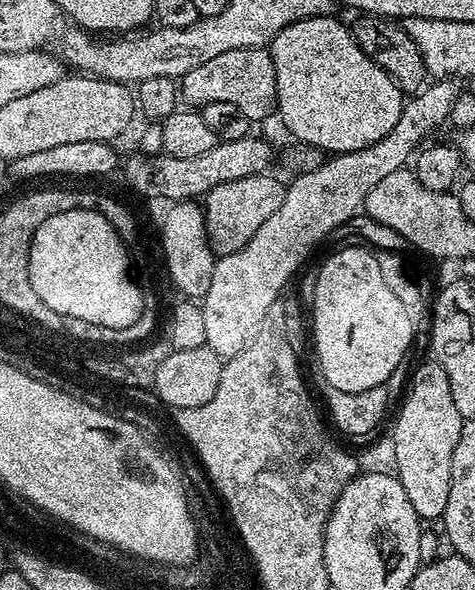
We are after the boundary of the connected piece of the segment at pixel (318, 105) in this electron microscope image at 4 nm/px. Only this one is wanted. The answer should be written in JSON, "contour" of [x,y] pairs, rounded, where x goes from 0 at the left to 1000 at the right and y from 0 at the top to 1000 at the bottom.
{"contour":[[[678,27],[617,37],[617,44],[600,44],[600,51],[571,69],[566,86],[583,132],[583,197],[596,202],[598,214],[621,229],[627,242],[674,251],[684,261],[768,254],[768,247],[802,241],[802,234],[836,214],[853,159],[827,139],[823,127],[794,112],[768,85],[760,85],[745,53],[733,42],[728,47],[714,31]]]}

